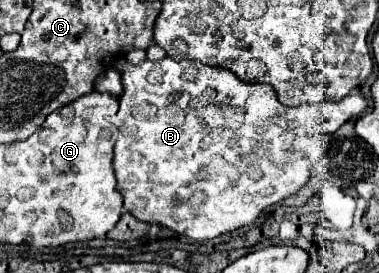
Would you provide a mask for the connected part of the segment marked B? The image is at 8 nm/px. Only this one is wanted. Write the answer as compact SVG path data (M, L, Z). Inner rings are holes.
M164 58L158 62L144 60L138 66L126 64L120 70L120 74L122 74L122 82L124 82L124 94L120 98L120 110L114 116L114 124L118 126L118 140L114 144L114 162L112 164L114 164L118 192L124 198L124 210L140 222L154 222L154 224L166 226L166 228L170 228L178 234L184 234L188 238L194 238L194 240L216 238L222 232L232 232L236 228L252 224L266 206L278 204L280 200L298 192L310 176L310 168L316 162L314 158L322 156L324 140L320 134L316 134L312 130L312 126L316 124L316 118L318 118L318 108L312 104L286 108L284 104L280 104L276 92L266 84L244 84L232 72L228 72L224 68L206 66L196 60L178 60L176 62L172 58Z

